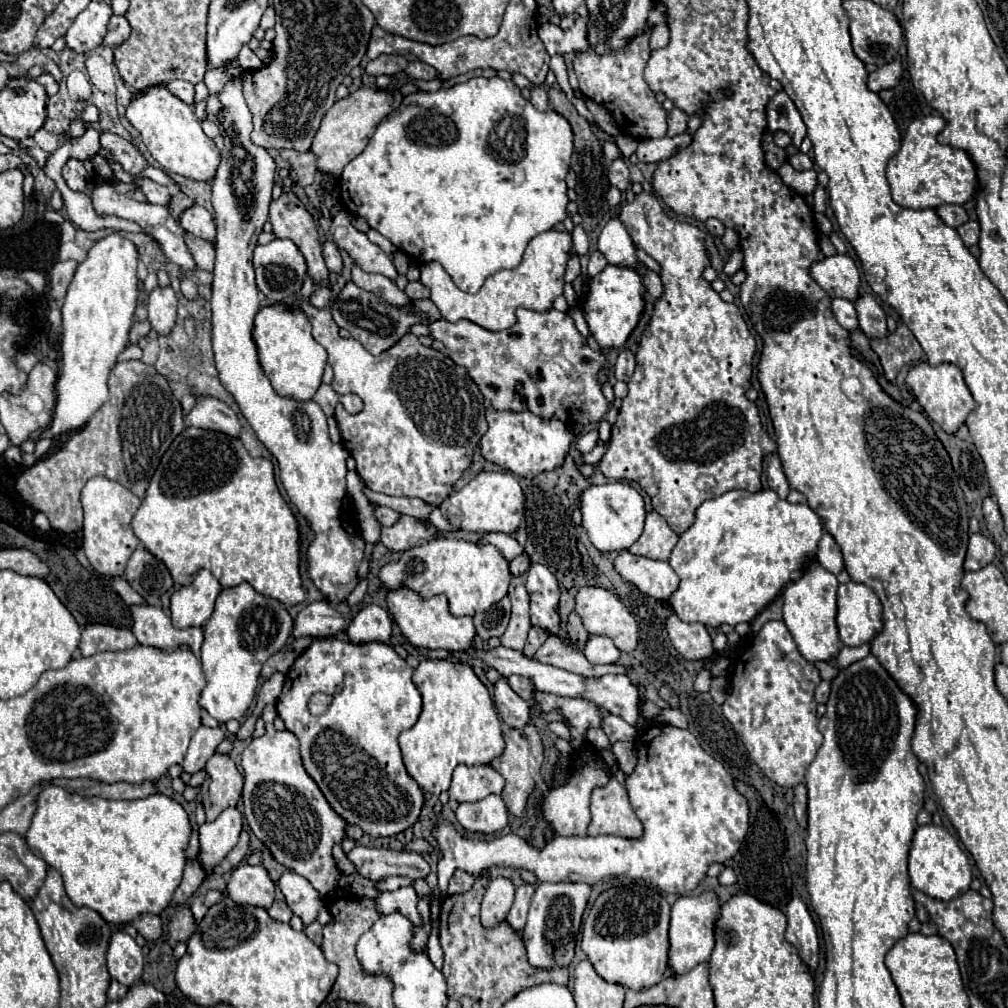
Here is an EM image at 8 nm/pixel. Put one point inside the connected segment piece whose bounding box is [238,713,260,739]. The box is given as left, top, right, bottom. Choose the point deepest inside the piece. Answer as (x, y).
(247, 727)

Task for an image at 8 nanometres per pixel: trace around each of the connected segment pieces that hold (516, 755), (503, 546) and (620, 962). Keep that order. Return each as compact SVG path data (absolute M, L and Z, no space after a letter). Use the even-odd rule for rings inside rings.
M532 723L524 729L506 729L504 731L504 751L500 757L492 759L490 765L506 779L502 799L512 815L520 815L526 807L526 799L534 789L534 779L530 773L530 745L538 743L538 731Z
M486 533L486 535L482 535L482 539L478 541L478 545L486 545L486 543L490 543L490 545L494 545L506 559L512 559L512 557L516 557L516 555L520 555L520 543L512 537L512 535L506 535L506 533ZM508 549L510 551L514 551L514 555L512 557L508 557L506 553L508 553Z
M642 883L612 887L600 893L584 921L582 951L604 981L640 991L660 983L664 977L670 947L668 923L670 905L656 889Z

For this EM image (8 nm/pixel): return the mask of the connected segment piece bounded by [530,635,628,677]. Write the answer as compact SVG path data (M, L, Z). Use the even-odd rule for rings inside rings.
M550 635L546 643L530 657L540 663L548 663L570 673L578 673L584 677L602 677L606 673L626 673L628 669L622 665L592 665L582 651L574 649L570 643L562 643L558 637Z

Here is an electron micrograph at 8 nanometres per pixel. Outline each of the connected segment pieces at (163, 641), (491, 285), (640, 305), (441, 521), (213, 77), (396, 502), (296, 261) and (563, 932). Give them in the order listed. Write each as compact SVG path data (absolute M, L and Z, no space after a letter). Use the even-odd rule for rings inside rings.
M152 605L130 607L134 625L132 631L140 645L150 645L162 651L174 651L178 647L188 647L192 653L200 653L204 631L200 627L176 629L170 623L170 617Z
M544 231L528 243L522 263L516 269L494 273L474 295L460 291L450 279L450 275L444 271L444 267L436 261L420 265L420 283L432 291L430 299L434 301L444 319L448 321L470 319L484 329L502 331L510 329L516 323L514 315L516 307L532 311L548 311L554 299L564 293L564 273L566 273L566 263L570 259L570 251L572 251L572 235L568 231Z
M608 265L600 275L590 279L588 295L582 303L590 333L598 341L602 349L608 347L622 347L630 335L630 331L636 327L642 309L644 309L644 283L638 273L634 273L630 267L614 267Z
M436 506L436 508L432 511L429 520L431 523L436 527L436 529L440 531L447 531L447 532L455 532L457 529L453 527L450 523L446 522L446 519L441 515L441 511Z
M225 67L210 69L206 72L203 82L207 86L209 93L219 92L228 81L229 76Z
M364 487L364 495L376 505L386 505L398 513L420 517L420 519L428 519L430 511L432 511L432 505L420 501L418 497L392 497L392 495L384 495L384 493L372 493L372 489L368 489L368 487Z
M274 239L254 249L256 285L268 301L288 301L298 295L306 277L306 261L288 239Z
M538 883L528 921L522 931L528 963L536 969L570 967L574 959L576 935L580 931L580 919L590 897L590 885L586 883Z

